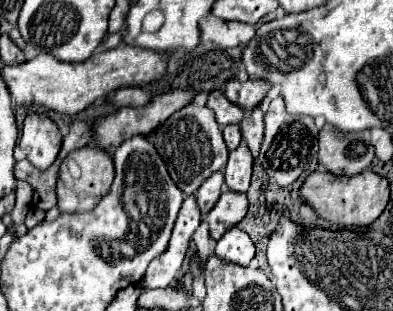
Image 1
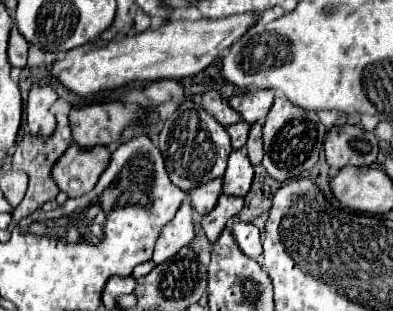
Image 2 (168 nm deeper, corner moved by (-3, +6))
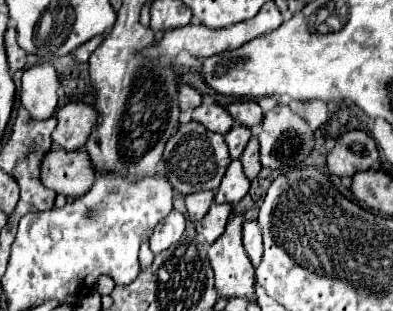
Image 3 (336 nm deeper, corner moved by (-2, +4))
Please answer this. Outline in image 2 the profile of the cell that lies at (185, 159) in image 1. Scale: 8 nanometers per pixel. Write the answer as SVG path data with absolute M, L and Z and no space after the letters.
M185 100L167 120L159 132L159 150L165 158L165 168L175 186L189 192L209 180L223 178L227 158L231 154L231 140L227 130L211 118L199 104Z

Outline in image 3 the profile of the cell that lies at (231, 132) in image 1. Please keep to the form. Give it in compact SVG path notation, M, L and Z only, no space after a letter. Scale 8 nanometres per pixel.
M236 124L234 128L230 128L230 132L226 134L226 144L230 148L230 156L238 158L242 154L244 146L248 144L248 140L250 140L250 130L246 126Z

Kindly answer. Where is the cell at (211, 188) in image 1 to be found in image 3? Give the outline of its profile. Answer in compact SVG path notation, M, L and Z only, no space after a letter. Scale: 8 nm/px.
M196 192L186 196L186 208L188 208L188 218L198 222L208 214L208 208L214 202L214 192Z

